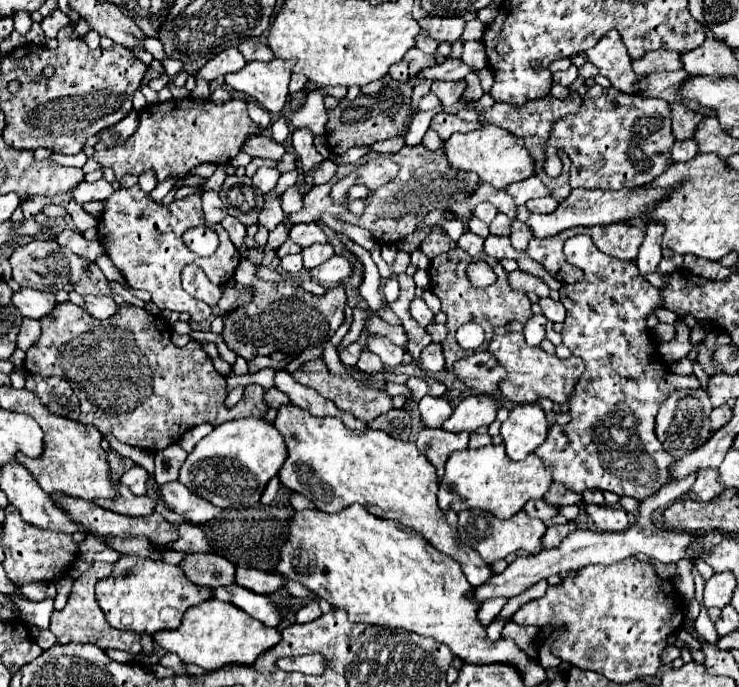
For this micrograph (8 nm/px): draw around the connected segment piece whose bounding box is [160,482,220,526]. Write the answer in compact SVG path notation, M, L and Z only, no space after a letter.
M168 482L160 486L160 496L166 502L166 506L186 518L192 526L202 524L206 520L212 520L220 514L216 506L210 506L208 500L196 496L194 492L186 490L180 482Z

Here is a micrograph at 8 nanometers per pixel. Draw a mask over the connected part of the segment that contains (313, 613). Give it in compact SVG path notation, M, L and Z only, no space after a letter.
M310 602L308 606L304 606L304 608L300 608L298 610L298 614L296 614L296 622L298 624L306 624L306 622L312 622L312 620L316 620L316 618L320 618L320 608L318 608L318 602Z

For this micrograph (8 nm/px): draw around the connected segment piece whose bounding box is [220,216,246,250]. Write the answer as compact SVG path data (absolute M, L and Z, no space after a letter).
M226 216L220 224L222 224L224 230L230 234L230 240L234 242L234 246L236 246L238 250L242 250L242 238L244 238L244 234L246 234L246 226L240 224L240 222L238 222L236 218L232 218L232 216Z

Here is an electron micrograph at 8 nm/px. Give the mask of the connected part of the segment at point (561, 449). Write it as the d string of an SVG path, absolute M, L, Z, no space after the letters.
M574 236L564 244L566 260L584 270L584 282L564 284L560 288L560 302L568 316L564 320L562 342L574 356L586 362L586 370L574 386L570 396L570 424L550 426L548 438L536 448L536 456L552 472L552 482L564 484L568 490L582 494L584 490L610 490L618 496L632 496L644 500L658 492L668 482L668 468L674 462L664 452L656 434L654 420L658 408L674 390L696 388L696 376L674 374L658 352L658 344L646 326L646 318L660 308L660 288L648 284L634 262L610 258L596 250L590 236Z

